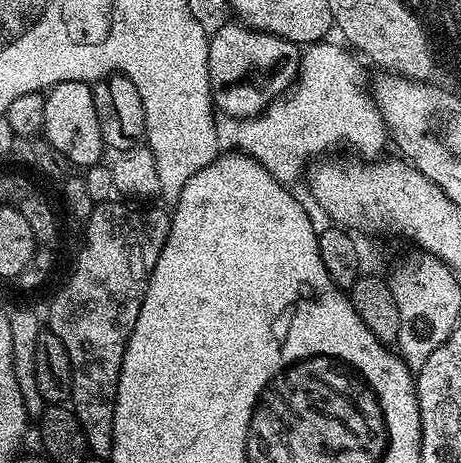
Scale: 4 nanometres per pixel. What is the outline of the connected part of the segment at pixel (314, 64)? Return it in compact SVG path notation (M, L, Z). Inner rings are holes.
M331 42L310 44L299 60L299 76L286 94L272 101L262 115L244 119L238 124L239 132L235 135L236 141L239 142L236 143L238 150L245 155L252 155L266 171L273 173L273 177L281 184L295 185L291 183L297 182L298 179L300 182L304 178L305 168L312 162L311 155L323 157L328 153L338 152L335 151L338 147L348 147L351 150L348 152L354 153L358 158L375 161L384 154L383 146L389 143L389 132L383 114L375 106L372 92L363 91L364 64L346 46L338 47Z

